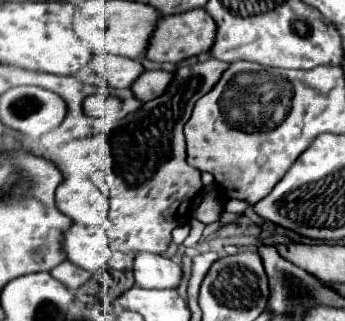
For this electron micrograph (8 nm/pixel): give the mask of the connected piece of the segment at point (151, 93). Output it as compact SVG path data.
M156 69L156 71L144 71L142 77L138 77L138 81L134 81L134 85L130 85L130 91L140 99L140 101L150 101L158 95L164 93L166 85L170 83L172 73Z

